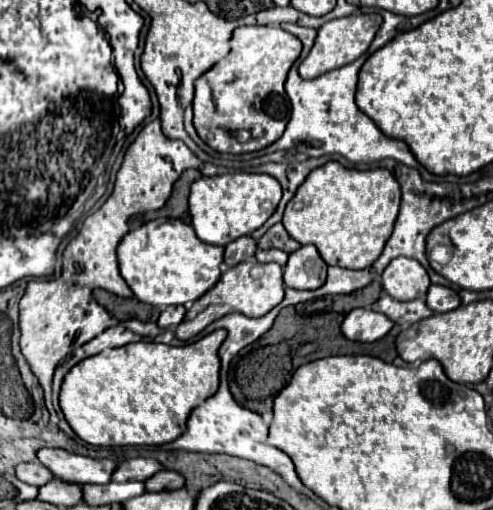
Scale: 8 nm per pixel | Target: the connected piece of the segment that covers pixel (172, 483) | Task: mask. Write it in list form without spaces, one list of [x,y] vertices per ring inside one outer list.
[[[160,470],[154,476],[146,480],[146,492],[158,492],[158,490],[174,490],[178,486],[184,486],[184,478],[174,470]]]

